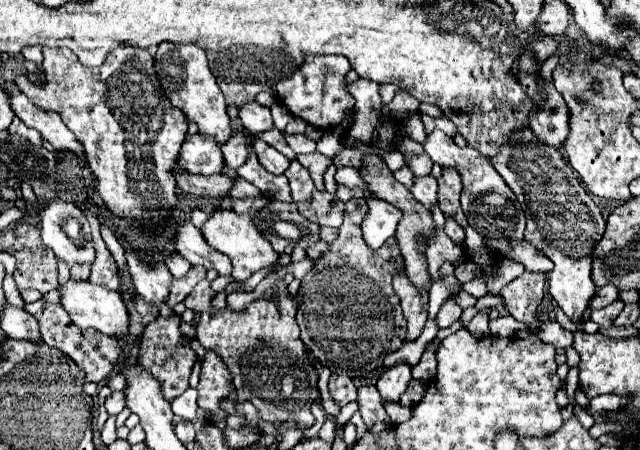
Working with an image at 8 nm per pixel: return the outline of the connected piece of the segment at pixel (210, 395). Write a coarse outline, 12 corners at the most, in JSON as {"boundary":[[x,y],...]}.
{"boundary":[[206,350],[202,360],[198,406],[214,414],[224,430],[220,400],[232,392],[224,360]]}

